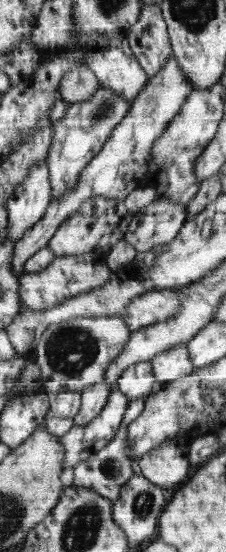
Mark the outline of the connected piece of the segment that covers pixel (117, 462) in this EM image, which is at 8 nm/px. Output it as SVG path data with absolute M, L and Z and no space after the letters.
M132 400L128 404L127 410L123 413L123 419L119 423L119 429L116 431L115 438L104 446L102 450L98 450L91 455L86 461L81 461L73 467L73 486L87 487L93 489L98 495L102 495L104 499L108 499L111 503L115 503L118 497L121 485L130 479L130 476L137 472L133 469L131 460L127 457L126 435L128 435L129 423L144 409L143 402L140 400Z

